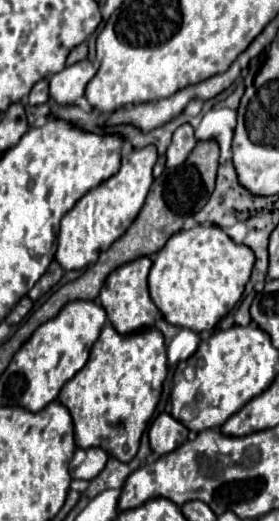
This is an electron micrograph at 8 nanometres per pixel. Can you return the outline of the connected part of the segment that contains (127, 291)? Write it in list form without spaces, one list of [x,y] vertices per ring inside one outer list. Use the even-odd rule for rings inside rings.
[[[140,257],[132,263],[126,263],[126,265],[118,267],[116,271],[112,271],[108,275],[108,279],[106,279],[106,283],[100,291],[100,301],[102,301],[102,307],[108,315],[108,321],[122,335],[144,331],[144,329],[152,327],[152,323],[154,323],[154,315],[158,313],[158,309],[150,299],[148,281],[146,281],[150,265],[152,265],[152,261],[148,257]]]

